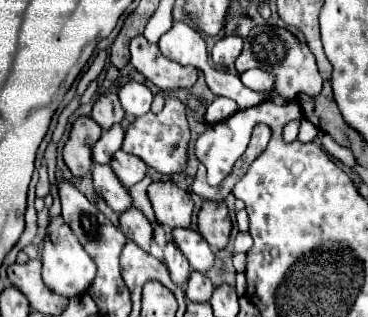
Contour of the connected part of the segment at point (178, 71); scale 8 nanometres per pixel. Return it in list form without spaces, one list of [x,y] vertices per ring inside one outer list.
[[[143,35],[131,41],[131,63],[161,91],[191,89],[197,81],[197,69],[187,65],[181,67],[161,55],[159,47],[149,43]]]

